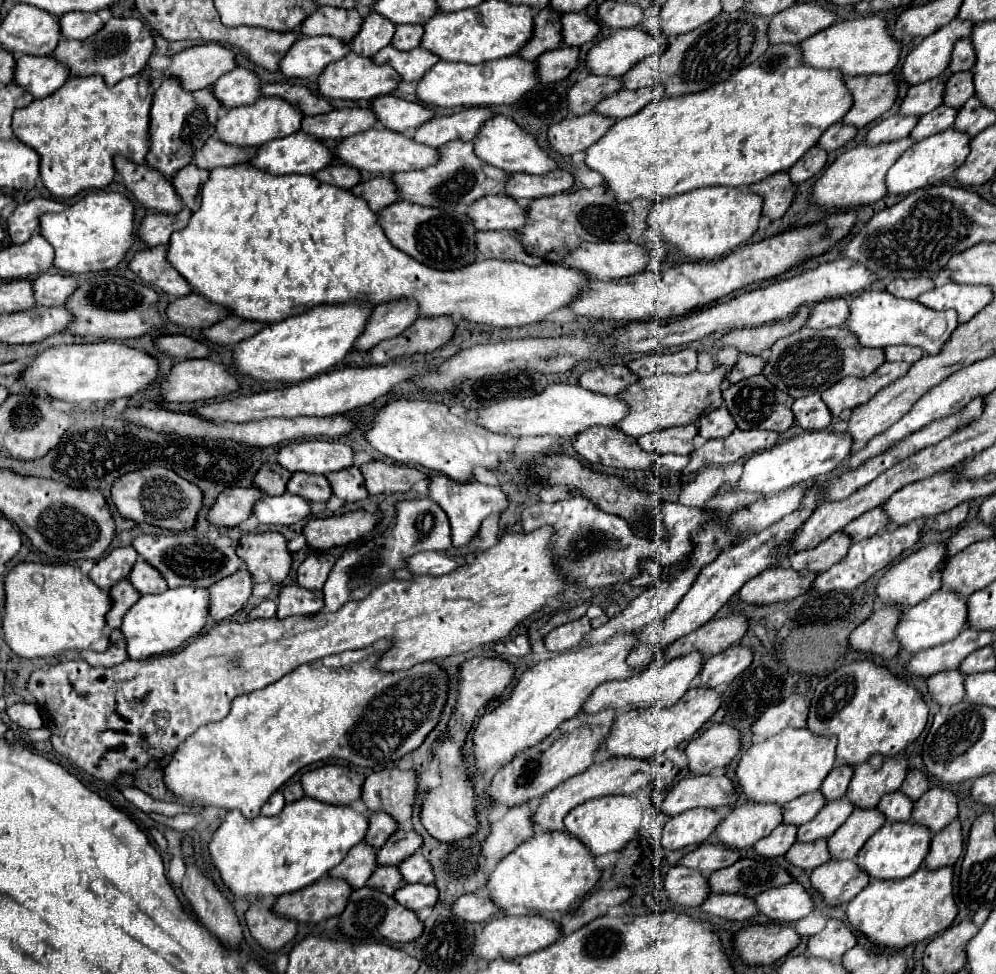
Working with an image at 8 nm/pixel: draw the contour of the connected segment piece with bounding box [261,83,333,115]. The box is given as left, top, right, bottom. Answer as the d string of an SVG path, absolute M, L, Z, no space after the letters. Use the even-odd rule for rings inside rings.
M265 83L261 93L267 95L267 97L269 95L277 95L277 97L287 99L289 103L297 105L303 111L303 115L323 115L323 113L329 113L333 109L333 105L327 99L313 95L305 85Z

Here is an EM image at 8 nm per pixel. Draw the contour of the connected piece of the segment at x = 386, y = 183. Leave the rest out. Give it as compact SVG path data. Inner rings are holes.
M377 175L369 181L363 181L351 191L357 197L363 197L371 205L373 211L381 211L387 205L393 205L395 201L399 201L399 187L387 175Z

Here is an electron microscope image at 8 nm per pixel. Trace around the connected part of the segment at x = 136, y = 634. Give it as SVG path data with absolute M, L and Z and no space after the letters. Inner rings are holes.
M177 587L157 595L141 595L139 601L127 611L119 627L121 635L127 641L129 659L147 659L177 649L183 641L197 637L207 623L207 611L209 611L207 589Z

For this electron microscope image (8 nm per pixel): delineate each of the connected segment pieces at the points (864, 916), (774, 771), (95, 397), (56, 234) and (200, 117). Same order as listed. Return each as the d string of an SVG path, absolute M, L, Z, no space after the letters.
M919 867L911 877L905 877L903 881L869 881L869 885L849 901L849 923L877 945L891 949L903 949L923 939L931 939L945 931L957 915L957 903L953 897L953 873L953 867L939 867L933 871Z
M783 729L775 737L751 745L739 761L737 779L743 793L755 803L779 803L811 793L821 787L835 761L835 737L823 737L803 729Z
M113 341L99 343L79 343L79 345L59 345L51 347L35 357L23 373L23 381L29 389L43 389L53 399L67 403L103 403L119 397L131 397L143 391L157 379L159 361L145 351L119 345Z
M115 191L89 193L63 213L41 215L41 235L55 247L55 267L73 275L117 267L133 245L133 201Z
M167 77L153 95L151 107L151 149L147 153L147 165L171 177L175 171L183 169L193 161L195 149L215 133L215 121L219 117L221 105L211 97L209 89L187 91L177 77Z

